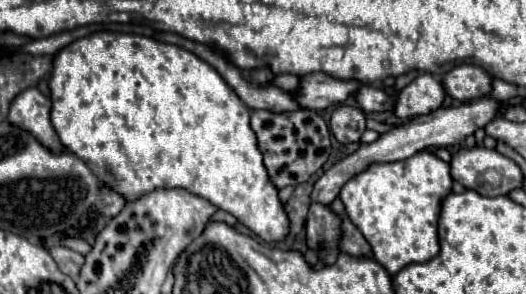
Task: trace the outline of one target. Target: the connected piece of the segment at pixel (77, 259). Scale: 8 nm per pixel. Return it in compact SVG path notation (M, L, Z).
M54 246L48 250L50 256L54 258L54 262L58 264L58 268L70 276L70 278L76 278L78 272L80 272L80 266L84 264L84 256L70 250L70 248L64 248L64 246Z

